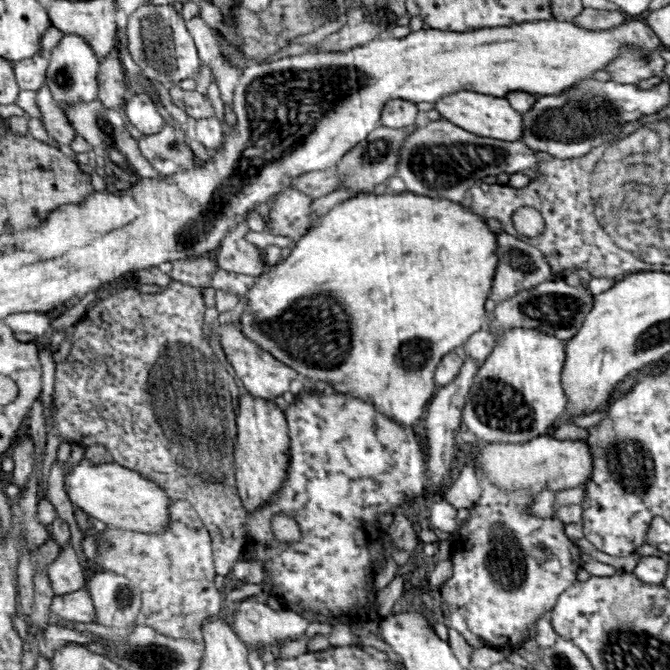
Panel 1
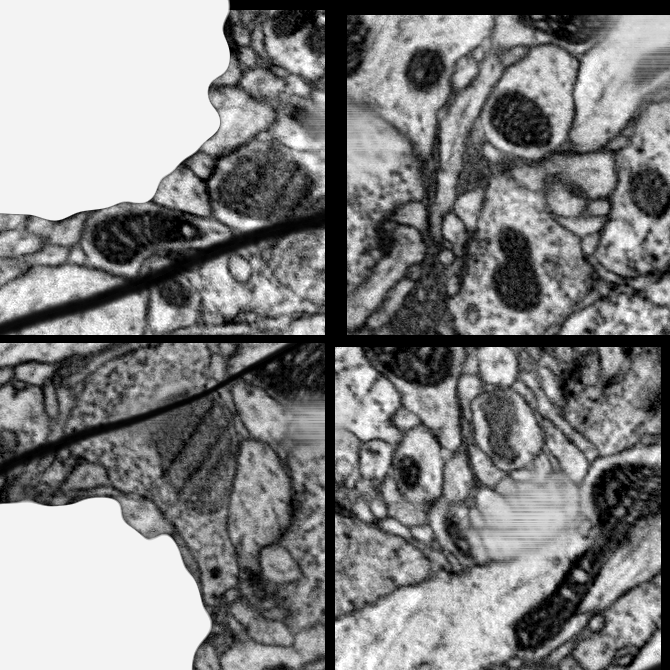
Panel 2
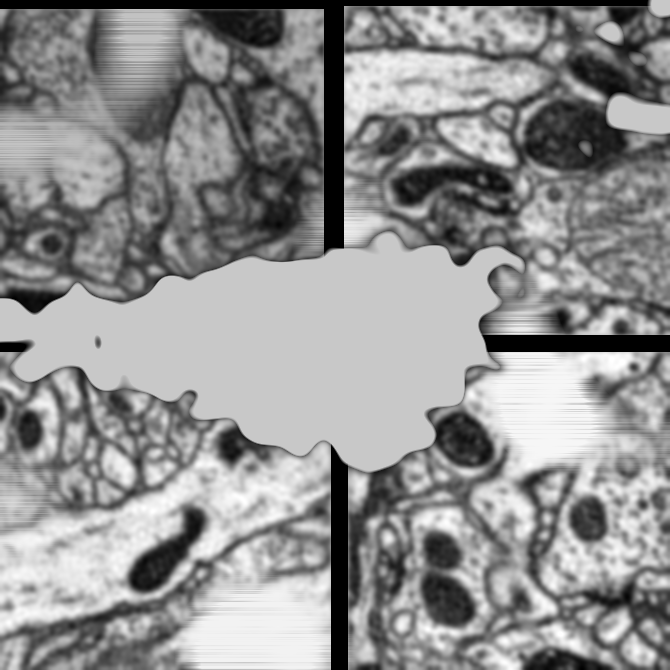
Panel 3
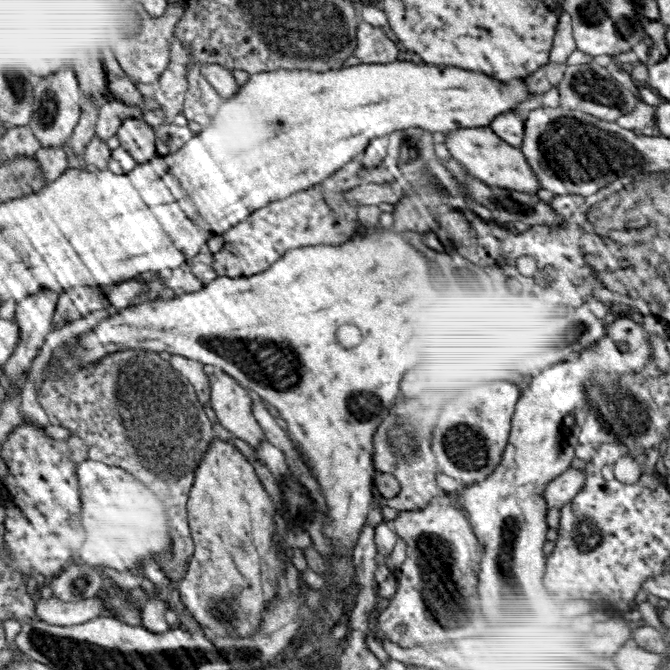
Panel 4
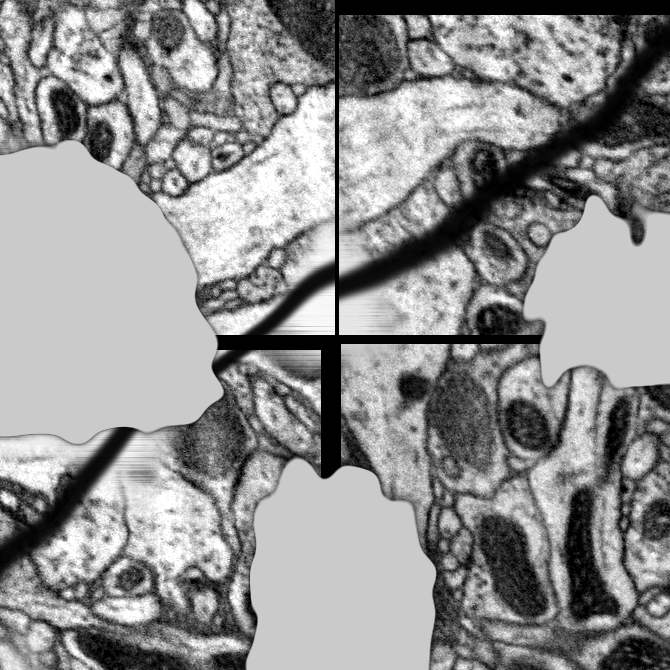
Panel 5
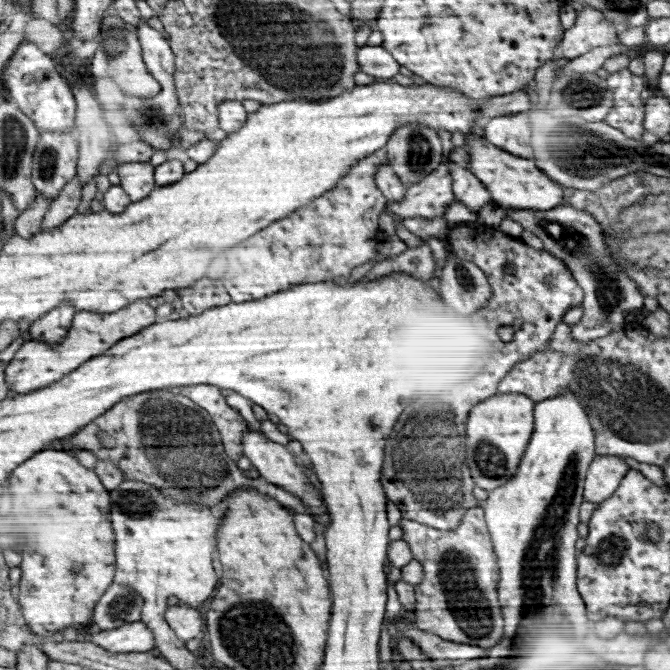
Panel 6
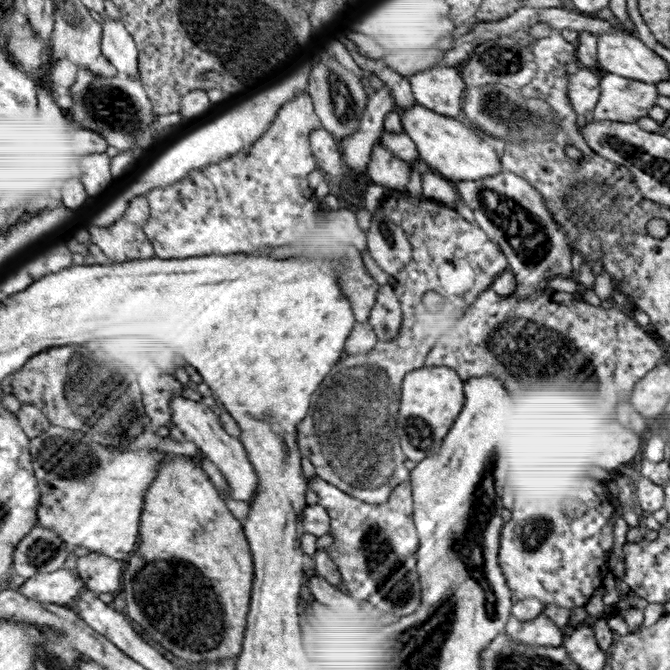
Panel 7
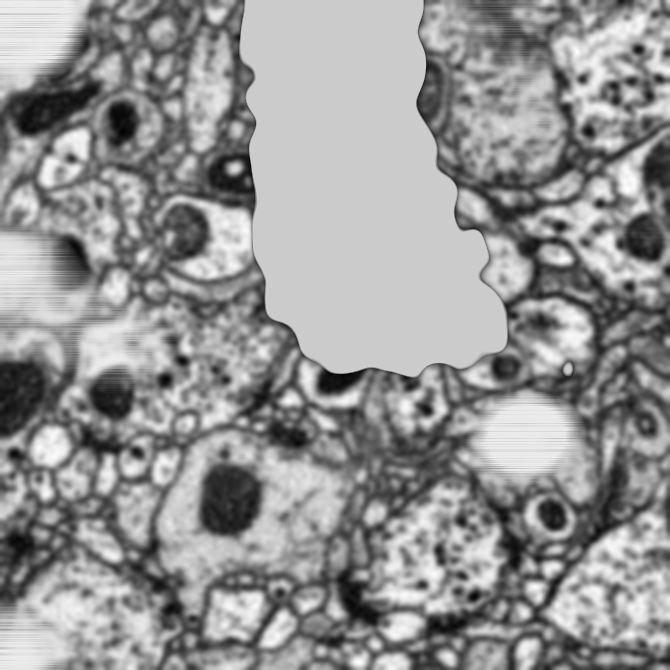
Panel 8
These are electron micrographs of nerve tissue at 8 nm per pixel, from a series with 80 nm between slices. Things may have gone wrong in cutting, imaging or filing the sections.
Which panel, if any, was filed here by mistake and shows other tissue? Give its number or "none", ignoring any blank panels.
8

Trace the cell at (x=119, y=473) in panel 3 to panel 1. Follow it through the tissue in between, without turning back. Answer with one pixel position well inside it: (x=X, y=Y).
(x=142, y=111)

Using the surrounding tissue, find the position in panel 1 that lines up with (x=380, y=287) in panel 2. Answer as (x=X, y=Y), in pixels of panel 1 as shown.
(x=367, y=578)

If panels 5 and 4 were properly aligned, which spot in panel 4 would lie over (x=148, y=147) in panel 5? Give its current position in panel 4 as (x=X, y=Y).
(x=92, y=128)

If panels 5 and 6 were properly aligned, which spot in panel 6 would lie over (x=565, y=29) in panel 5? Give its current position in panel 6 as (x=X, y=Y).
(x=503, y=22)

